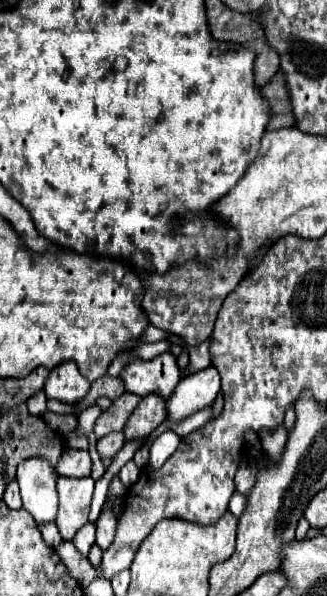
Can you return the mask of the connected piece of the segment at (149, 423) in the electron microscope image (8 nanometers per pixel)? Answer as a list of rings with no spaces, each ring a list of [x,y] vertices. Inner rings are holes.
[[[155,393],[143,397],[123,429],[125,439],[151,435],[165,421],[165,417],[167,417],[167,407],[163,397],[155,397]]]

